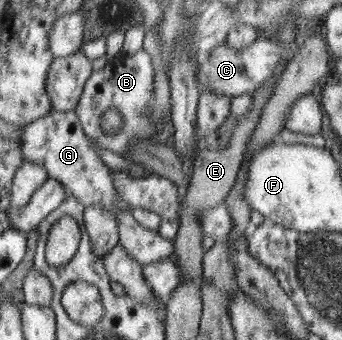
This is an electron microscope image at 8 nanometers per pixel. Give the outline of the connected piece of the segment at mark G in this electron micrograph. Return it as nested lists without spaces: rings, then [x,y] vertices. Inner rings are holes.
[[[51,110],[47,116],[24,125],[19,134],[19,144],[22,146],[23,158],[45,167],[49,172],[49,178],[60,181],[85,207],[99,204],[102,209],[110,211],[117,204],[117,191],[111,170],[92,147],[73,110],[66,112]]]

